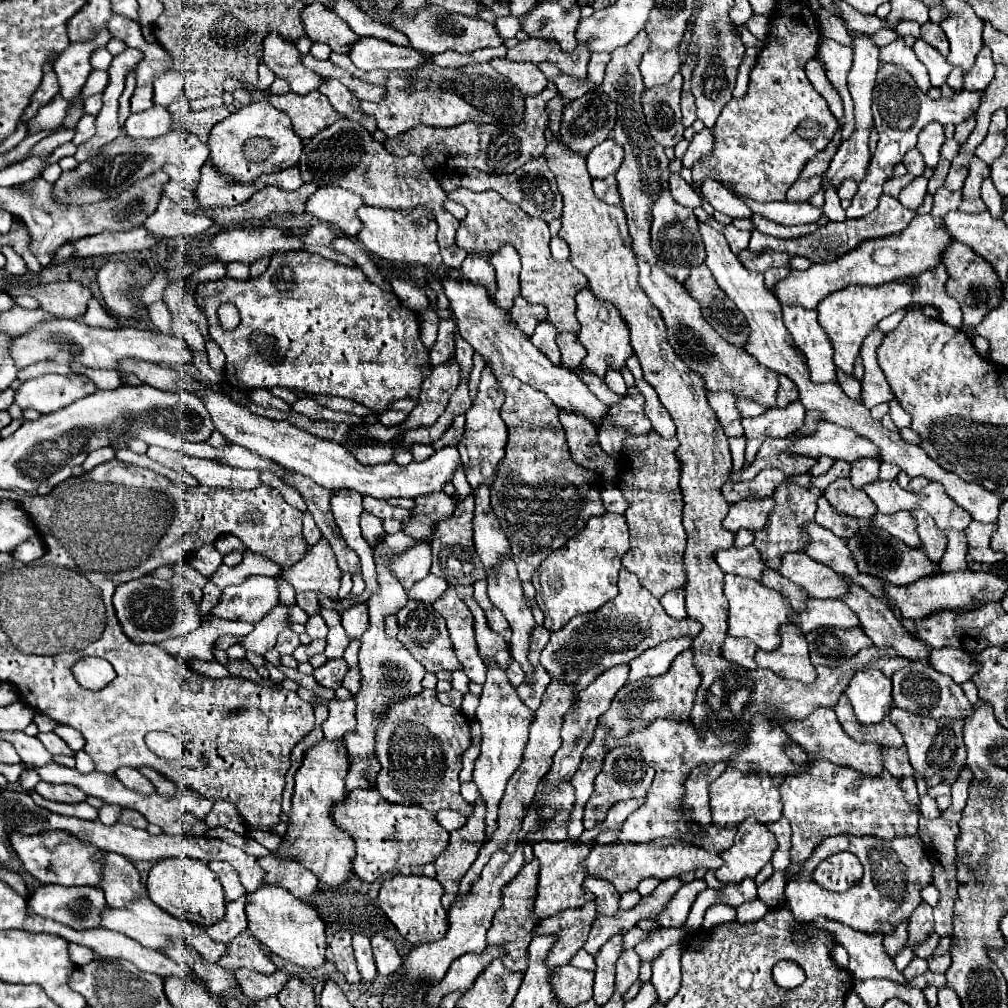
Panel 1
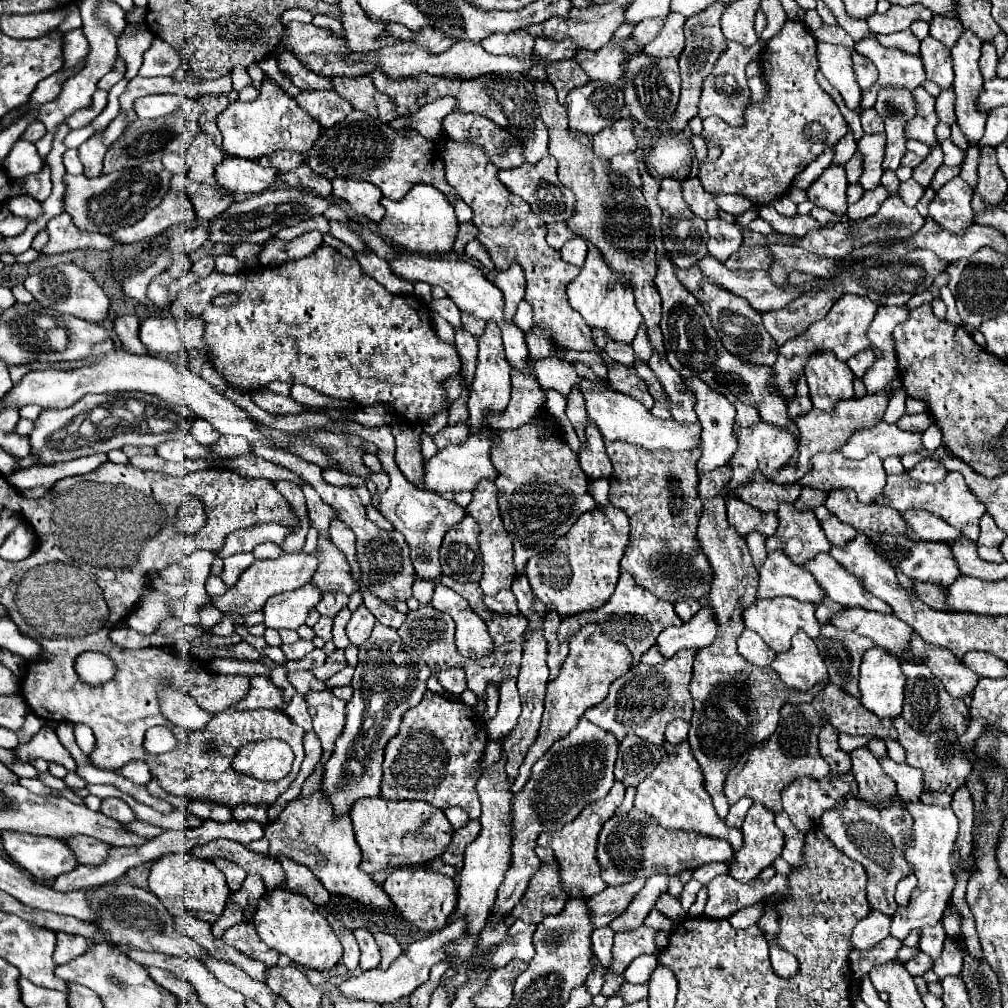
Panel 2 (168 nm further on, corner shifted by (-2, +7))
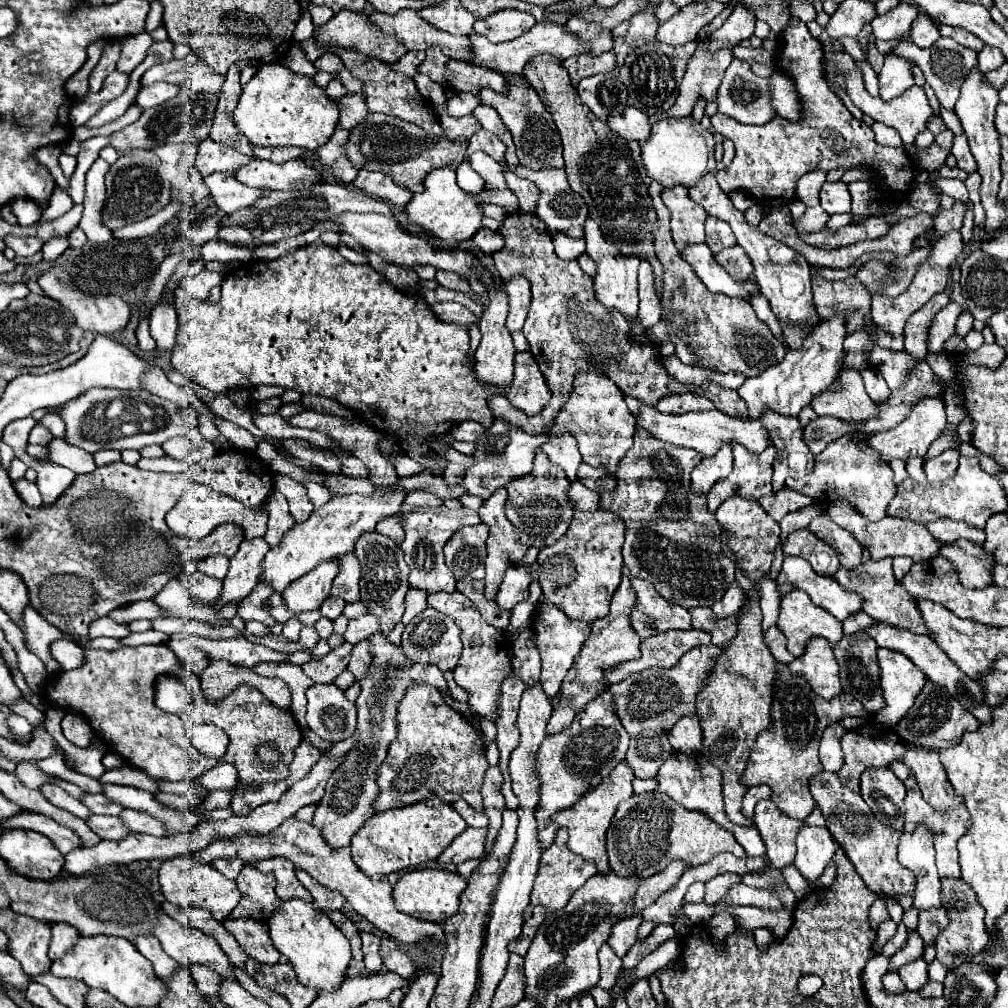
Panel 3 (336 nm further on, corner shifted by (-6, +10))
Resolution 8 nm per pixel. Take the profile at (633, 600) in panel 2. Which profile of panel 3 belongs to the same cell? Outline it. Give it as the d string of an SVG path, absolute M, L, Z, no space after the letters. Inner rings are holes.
M631 577L637 603L631 609L631 627L641 639L669 629L691 629L691 615L677 603L665 601L651 583Z

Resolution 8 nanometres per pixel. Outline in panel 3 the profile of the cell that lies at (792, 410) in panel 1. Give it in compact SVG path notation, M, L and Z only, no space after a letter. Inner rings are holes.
M733 443L733 475L711 487L707 493L707 507L715 511L727 497L739 495L757 501L771 493L773 461L777 457L777 447L771 443L763 453L751 453L741 443Z

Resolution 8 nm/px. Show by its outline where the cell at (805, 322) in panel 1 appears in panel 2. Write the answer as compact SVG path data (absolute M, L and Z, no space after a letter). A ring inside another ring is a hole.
M819 352L809 358L805 366L805 378L809 384L809 396L813 408L829 412L839 400L855 398L853 378L855 374L845 362L839 362L833 352Z

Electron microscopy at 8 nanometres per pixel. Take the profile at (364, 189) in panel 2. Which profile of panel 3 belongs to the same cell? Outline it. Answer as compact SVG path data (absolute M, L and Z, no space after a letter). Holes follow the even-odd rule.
M359 171L357 179L351 183L353 187L365 191L371 197L383 199L385 203L389 203L391 207L403 209L405 203L409 203L411 193L403 191L401 187L397 187L391 179L391 175L385 173L369 173L369 171Z

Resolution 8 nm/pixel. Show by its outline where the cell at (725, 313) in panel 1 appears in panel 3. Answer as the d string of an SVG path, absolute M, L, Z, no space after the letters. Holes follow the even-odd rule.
M653 181L649 185L649 195L653 197L653 207L659 217L659 231L653 235L655 241L655 253L659 261L665 267L663 273L663 301L661 305L669 305L671 301L671 311L673 311L673 321L681 327L683 321L697 323L695 331L689 331L687 343L693 347L693 351L701 357L701 363L713 371L719 373L743 373L745 377L755 377L757 369L765 369L771 363L777 363L785 355L785 347L775 335L761 323L751 307L751 303L745 303L743 299L733 299L725 295L715 295L711 293L701 279L693 273L693 267L679 257L679 251L673 243L671 237L671 221L669 221L669 211L661 201L661 183Z

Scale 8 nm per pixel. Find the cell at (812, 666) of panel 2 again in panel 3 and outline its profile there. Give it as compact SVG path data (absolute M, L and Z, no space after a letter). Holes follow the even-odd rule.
M821 637L809 639L805 653L789 663L789 669L803 677L815 695L823 699L833 699L841 693L839 665L835 661L831 643Z

